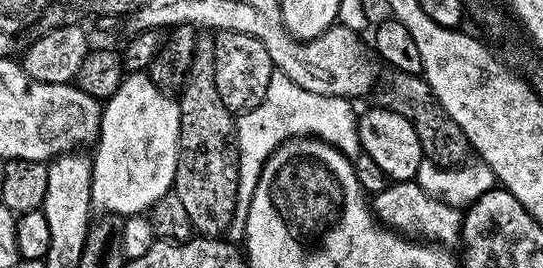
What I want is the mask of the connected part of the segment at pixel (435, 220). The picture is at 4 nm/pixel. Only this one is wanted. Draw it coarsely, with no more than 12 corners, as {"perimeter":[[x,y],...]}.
{"perimeter":[[415,181],[371,199],[384,226],[438,247],[461,245],[463,211]]}

